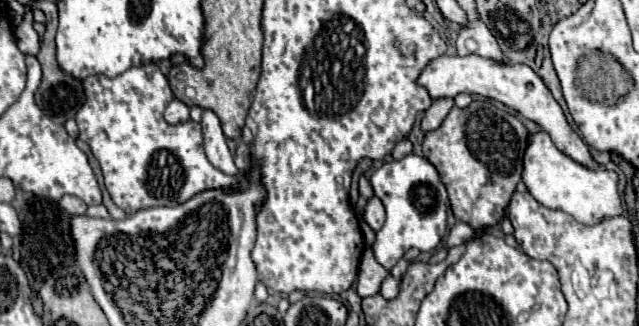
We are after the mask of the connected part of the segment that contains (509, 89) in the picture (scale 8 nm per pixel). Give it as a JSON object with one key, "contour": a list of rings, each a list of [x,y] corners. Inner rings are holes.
{"contour":[[[440,55],[436,59],[432,59],[424,71],[420,73],[418,81],[420,87],[424,87],[432,99],[442,99],[442,97],[456,97],[458,93],[466,91],[466,93],[476,93],[482,97],[490,97],[496,99],[508,107],[512,107],[514,111],[522,113],[524,117],[536,121],[554,141],[554,145],[568,155],[570,159],[574,159],[576,163],[588,167],[588,169],[598,169],[598,163],[594,161],[594,157],[590,155],[588,145],[582,141],[582,137],[568,125],[564,111],[560,109],[560,105],[554,101],[552,93],[546,89],[546,85],[542,83],[542,79],[526,65],[510,65],[510,63],[496,63],[478,55]]]}

